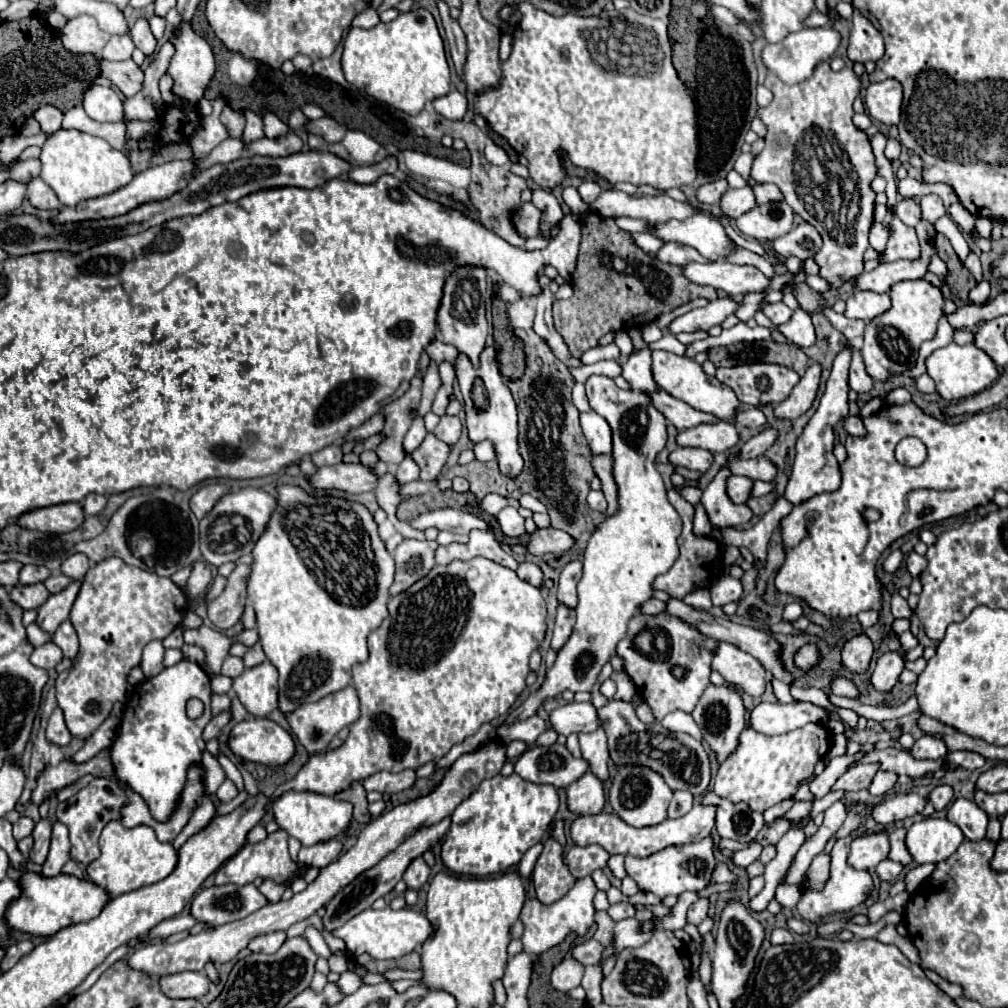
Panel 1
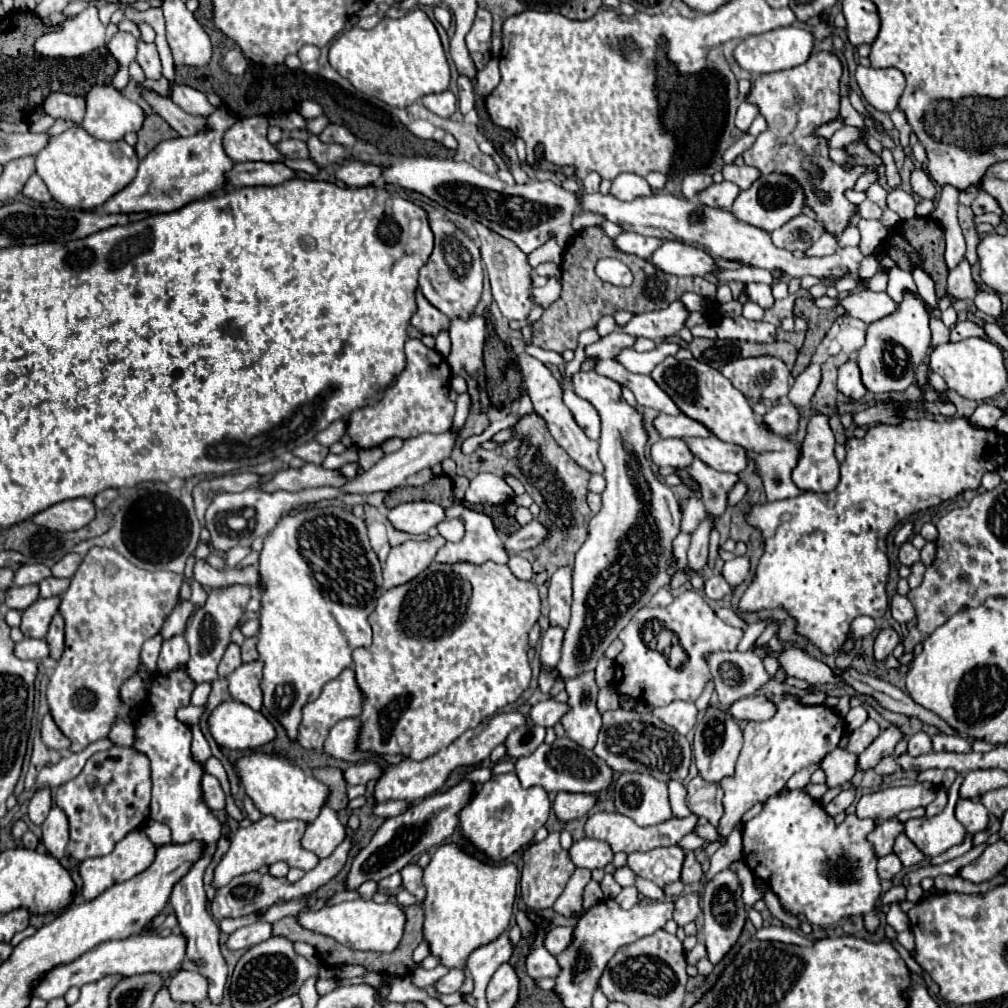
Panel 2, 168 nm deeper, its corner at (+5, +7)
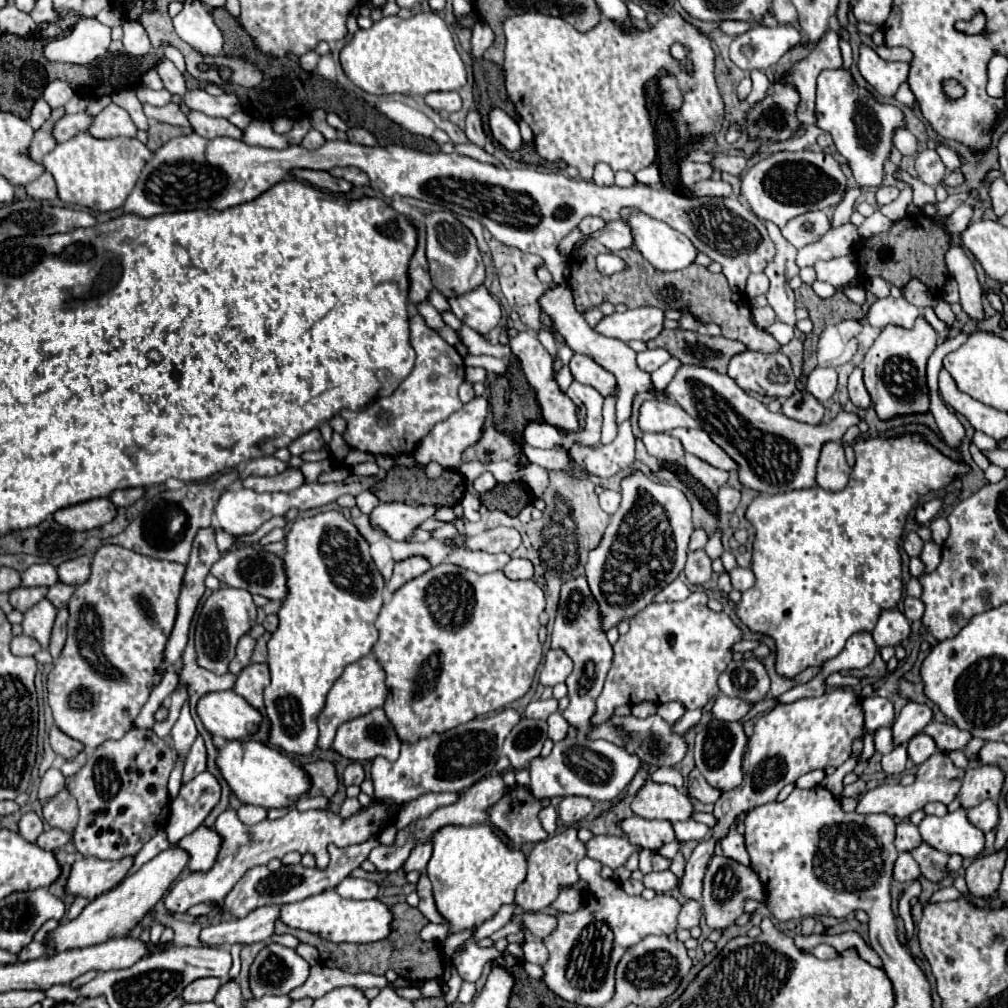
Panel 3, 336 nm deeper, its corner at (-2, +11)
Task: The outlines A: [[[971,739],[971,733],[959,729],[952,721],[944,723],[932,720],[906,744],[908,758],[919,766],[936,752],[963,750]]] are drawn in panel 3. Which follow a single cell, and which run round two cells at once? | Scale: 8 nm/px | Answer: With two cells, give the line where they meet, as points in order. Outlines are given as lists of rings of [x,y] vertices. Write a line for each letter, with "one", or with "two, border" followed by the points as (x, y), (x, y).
A: two, border (919, 732), (928, 735), (938, 751)

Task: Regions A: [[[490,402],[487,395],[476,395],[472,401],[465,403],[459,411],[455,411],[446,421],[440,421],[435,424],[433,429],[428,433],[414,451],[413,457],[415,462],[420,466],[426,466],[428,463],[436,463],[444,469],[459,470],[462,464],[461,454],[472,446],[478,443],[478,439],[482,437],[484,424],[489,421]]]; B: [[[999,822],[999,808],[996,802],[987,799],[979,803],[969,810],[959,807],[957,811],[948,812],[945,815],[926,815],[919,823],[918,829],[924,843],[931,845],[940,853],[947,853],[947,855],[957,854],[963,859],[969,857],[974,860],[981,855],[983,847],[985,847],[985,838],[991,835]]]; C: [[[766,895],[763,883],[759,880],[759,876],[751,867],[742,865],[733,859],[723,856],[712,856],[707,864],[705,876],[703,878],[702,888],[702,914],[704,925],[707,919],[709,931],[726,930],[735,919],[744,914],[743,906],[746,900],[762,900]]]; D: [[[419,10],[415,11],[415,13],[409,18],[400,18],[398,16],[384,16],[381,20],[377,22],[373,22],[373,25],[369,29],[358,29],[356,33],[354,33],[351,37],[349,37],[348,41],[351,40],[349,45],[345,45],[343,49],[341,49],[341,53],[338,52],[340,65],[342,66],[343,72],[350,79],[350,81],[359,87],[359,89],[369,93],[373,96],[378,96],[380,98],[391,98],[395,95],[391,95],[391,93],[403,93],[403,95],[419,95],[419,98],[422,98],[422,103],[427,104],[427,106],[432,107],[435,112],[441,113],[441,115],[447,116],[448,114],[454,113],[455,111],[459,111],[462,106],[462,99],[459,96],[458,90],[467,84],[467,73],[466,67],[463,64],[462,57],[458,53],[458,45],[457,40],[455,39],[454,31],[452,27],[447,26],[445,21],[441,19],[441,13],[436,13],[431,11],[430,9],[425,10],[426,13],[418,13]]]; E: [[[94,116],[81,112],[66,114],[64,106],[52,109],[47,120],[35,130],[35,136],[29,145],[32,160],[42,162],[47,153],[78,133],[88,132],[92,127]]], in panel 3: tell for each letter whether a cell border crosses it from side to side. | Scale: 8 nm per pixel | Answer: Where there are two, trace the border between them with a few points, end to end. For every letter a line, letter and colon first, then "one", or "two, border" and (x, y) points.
A: one
B: two, border (966, 810), (966, 817), (986, 835)
C: one
D: two, border (457, 90), (432, 91), (427, 92), (421, 97)
E: two, border (66, 114), (53, 126), (53, 136), (58, 142)

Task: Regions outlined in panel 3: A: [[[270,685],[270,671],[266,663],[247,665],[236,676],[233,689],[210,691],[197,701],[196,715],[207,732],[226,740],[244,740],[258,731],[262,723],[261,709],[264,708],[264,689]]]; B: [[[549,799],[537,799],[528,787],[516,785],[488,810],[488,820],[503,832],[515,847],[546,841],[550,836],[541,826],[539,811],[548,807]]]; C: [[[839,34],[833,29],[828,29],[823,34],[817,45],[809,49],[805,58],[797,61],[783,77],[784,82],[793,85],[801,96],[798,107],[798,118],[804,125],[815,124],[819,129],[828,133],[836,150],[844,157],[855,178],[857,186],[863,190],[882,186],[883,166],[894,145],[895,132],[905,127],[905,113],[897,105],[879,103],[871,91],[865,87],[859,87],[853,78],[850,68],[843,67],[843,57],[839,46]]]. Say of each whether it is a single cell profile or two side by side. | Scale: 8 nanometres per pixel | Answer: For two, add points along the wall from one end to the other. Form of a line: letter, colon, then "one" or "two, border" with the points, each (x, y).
A: two, border (232, 690), (245, 701), (259, 711)
B: one
C: two, border (842, 66), (825, 68), (816, 77), (815, 123)

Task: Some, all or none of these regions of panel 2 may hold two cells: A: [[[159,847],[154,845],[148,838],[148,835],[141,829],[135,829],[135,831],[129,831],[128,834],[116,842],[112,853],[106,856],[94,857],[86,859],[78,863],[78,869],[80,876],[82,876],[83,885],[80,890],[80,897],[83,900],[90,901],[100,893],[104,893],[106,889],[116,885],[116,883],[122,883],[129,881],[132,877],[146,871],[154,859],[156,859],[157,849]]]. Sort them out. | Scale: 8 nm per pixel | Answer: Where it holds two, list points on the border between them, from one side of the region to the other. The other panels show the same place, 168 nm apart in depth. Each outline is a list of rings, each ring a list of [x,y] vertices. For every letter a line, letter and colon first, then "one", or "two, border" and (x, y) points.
A: one

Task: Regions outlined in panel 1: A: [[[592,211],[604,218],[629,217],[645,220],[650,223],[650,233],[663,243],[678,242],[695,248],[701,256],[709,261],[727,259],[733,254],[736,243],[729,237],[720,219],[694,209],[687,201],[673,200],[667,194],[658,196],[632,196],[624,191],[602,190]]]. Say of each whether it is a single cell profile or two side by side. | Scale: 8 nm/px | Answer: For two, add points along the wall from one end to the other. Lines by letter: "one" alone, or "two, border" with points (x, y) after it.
A: two, border (699, 211), (682, 219), (674, 218), (650, 223)

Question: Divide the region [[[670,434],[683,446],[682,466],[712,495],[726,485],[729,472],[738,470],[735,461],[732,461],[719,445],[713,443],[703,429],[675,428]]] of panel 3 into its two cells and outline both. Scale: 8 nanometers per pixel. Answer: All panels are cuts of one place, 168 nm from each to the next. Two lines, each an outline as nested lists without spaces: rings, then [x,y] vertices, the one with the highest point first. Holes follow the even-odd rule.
[[[675,428],[670,434],[672,437],[675,437],[675,440],[680,442],[684,452],[699,457],[699,459],[706,461],[712,467],[728,472],[738,470],[735,461],[732,461],[727,453],[720,449],[719,445],[713,443],[711,437],[703,429]]]
[[[684,452],[682,466],[687,470],[687,473],[697,479],[712,495],[717,494],[718,489],[725,486],[728,481],[728,471],[712,467],[706,461],[687,452]]]

